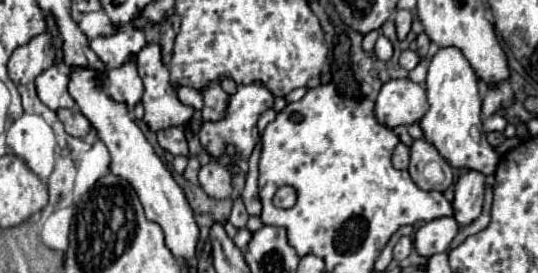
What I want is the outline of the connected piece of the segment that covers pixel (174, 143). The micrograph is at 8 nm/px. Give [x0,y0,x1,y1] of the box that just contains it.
[156,126,188,156]

